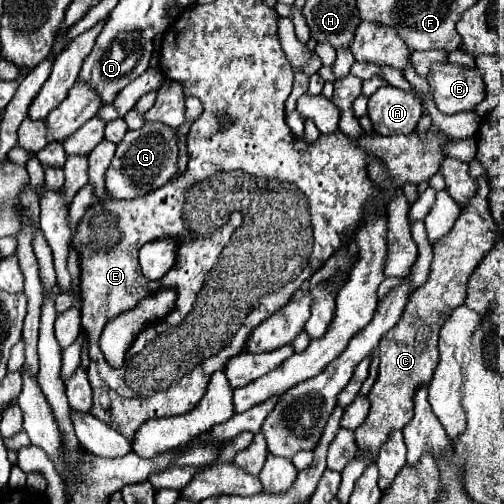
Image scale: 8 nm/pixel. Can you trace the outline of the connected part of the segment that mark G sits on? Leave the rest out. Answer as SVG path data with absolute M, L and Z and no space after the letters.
M146 122L138 130L130 130L124 140L116 146L114 160L106 172L106 192L112 198L138 198L144 196L168 180L172 180L178 172L178 128L172 128L164 122Z

